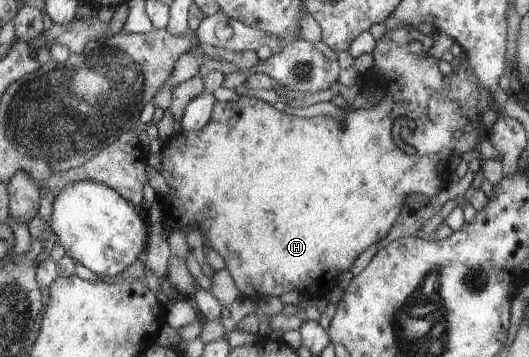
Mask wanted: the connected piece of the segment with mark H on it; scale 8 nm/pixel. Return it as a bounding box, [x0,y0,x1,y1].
[160,26,498,301]

